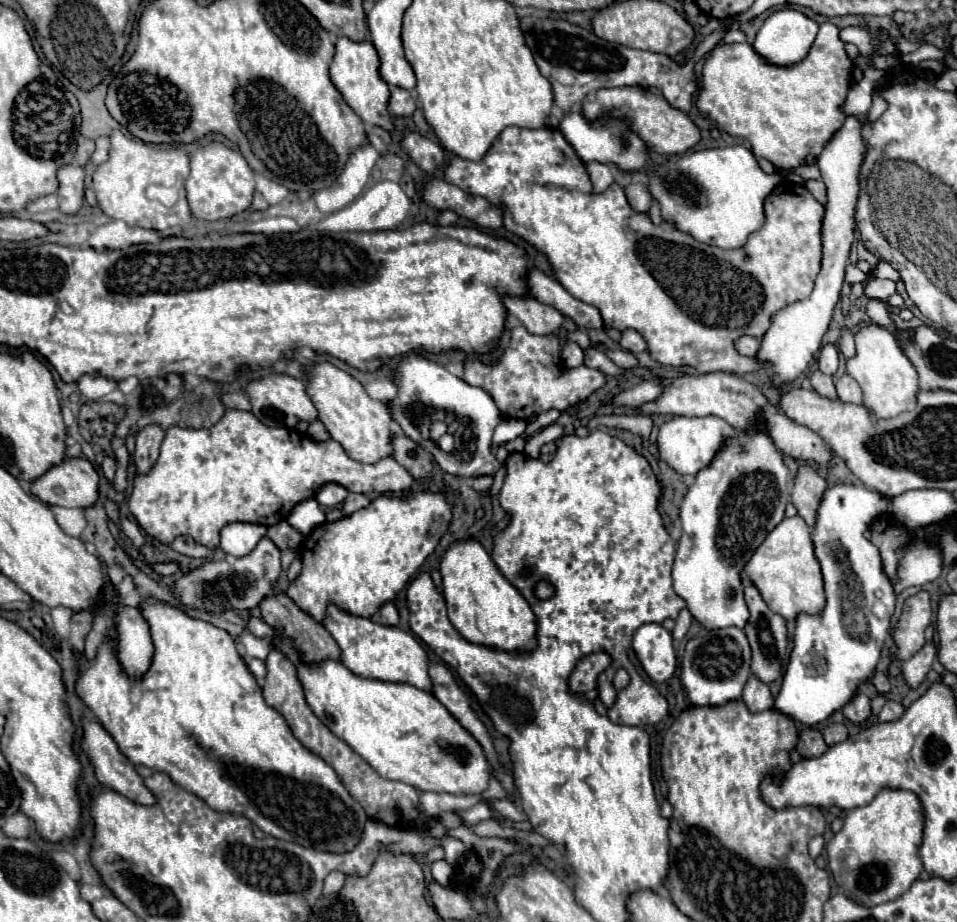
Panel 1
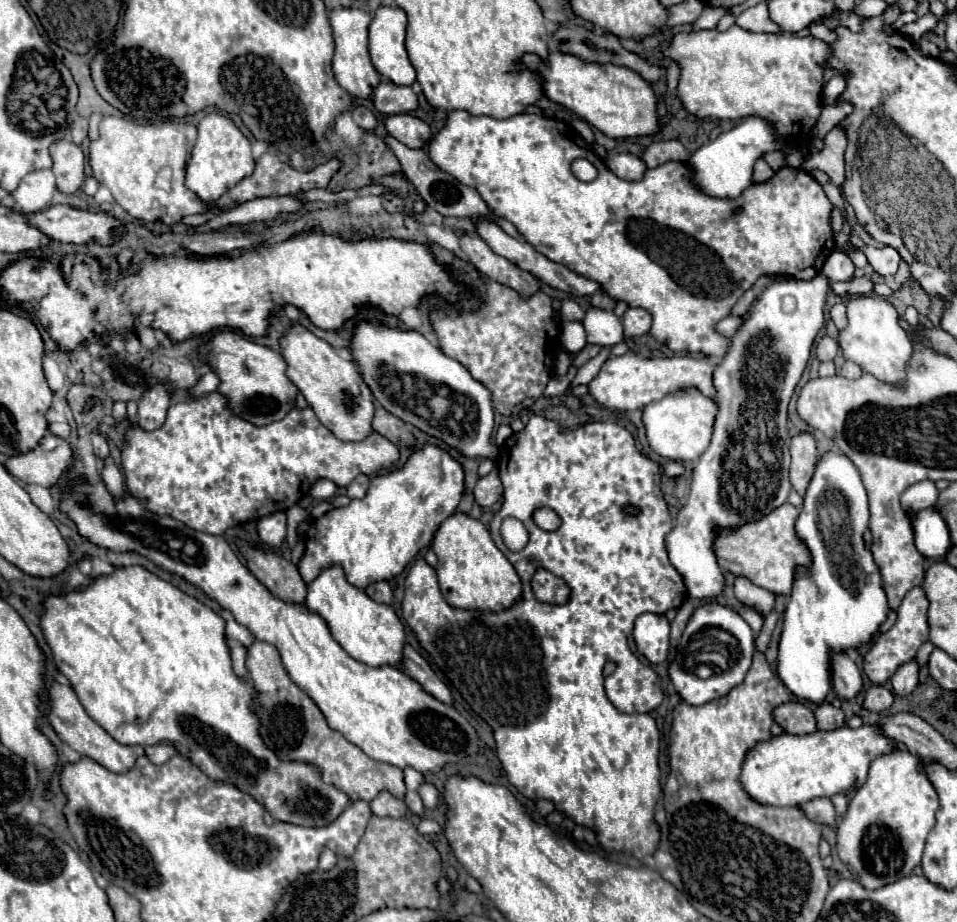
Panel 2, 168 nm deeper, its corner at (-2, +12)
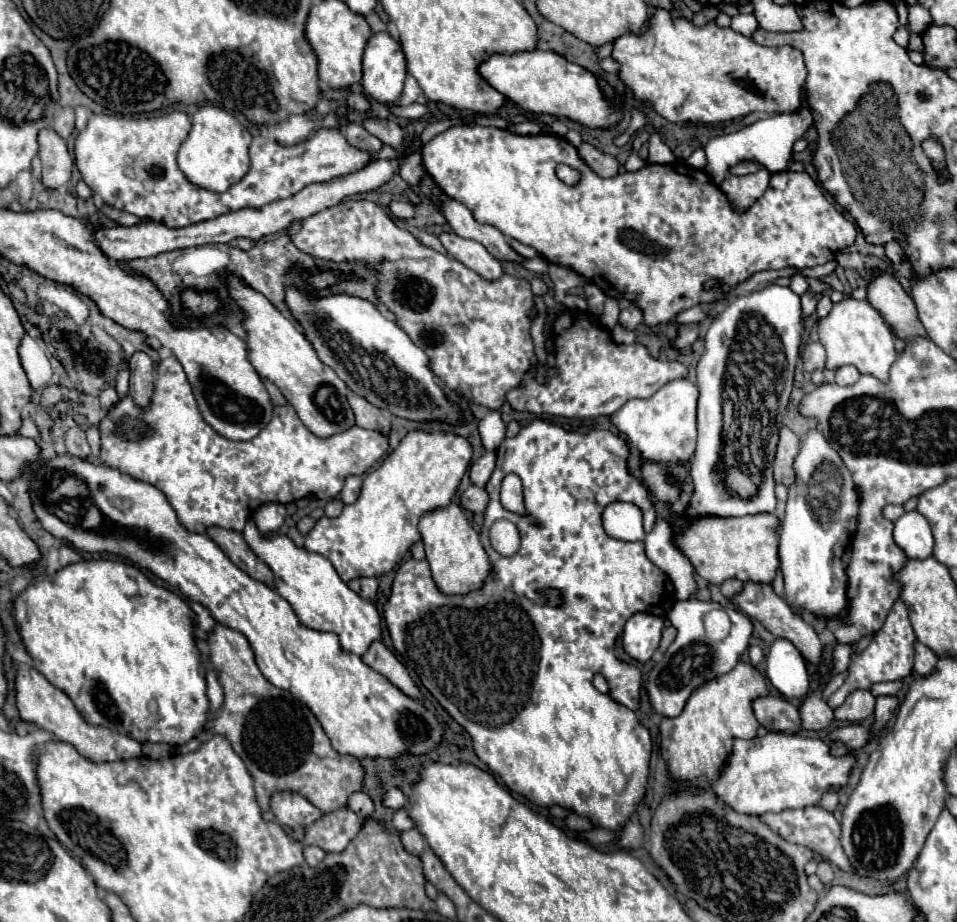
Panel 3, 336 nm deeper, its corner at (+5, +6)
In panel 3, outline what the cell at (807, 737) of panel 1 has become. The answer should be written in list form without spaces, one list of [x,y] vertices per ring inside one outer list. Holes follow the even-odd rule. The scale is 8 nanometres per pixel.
[[[773,695],[755,699],[753,711],[755,711],[757,721],[767,731],[779,731],[779,733],[799,733],[801,731],[799,709],[793,707],[787,699],[779,699]]]

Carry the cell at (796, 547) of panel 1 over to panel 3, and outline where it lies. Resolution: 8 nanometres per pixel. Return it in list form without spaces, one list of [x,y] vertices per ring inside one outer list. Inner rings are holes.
[[[759,513],[745,517],[699,517],[679,519],[675,523],[675,543],[683,555],[693,563],[697,575],[713,585],[721,585],[729,577],[739,581],[769,581],[773,583],[779,571],[777,557],[777,533],[779,519],[775,513]]]

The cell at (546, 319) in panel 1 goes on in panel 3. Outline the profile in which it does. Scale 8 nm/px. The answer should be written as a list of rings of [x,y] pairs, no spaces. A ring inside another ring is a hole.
[[[441,233],[439,241],[443,243],[443,247],[447,249],[447,253],[451,257],[461,261],[469,269],[473,269],[481,279],[485,279],[485,281],[501,279],[503,265],[497,259],[493,259],[481,243],[463,239],[455,233]]]

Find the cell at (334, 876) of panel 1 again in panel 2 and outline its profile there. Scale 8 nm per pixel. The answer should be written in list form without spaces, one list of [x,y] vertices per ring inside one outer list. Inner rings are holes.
[[[322,849],[320,853],[320,859],[318,859],[318,869],[320,871],[330,871],[334,865],[336,865],[336,855],[330,851],[330,849]]]

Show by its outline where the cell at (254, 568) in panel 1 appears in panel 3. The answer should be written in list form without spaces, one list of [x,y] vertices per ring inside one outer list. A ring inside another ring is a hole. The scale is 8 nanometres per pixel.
[[[265,503],[253,513],[253,521],[261,533],[275,533],[283,525],[285,505],[281,503]]]

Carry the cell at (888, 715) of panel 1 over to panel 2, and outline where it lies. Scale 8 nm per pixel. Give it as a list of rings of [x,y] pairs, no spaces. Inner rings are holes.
[[[872,685],[864,691],[864,709],[868,711],[886,711],[894,701],[894,695],[884,685]]]

